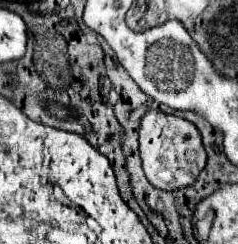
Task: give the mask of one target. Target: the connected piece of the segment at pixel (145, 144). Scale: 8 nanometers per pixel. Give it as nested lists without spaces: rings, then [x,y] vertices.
[[[147,112],[141,118],[139,124],[139,156],[141,166],[147,176],[147,180],[159,188],[159,190],[179,190],[185,186],[191,186],[201,168],[205,166],[205,148],[201,144],[201,134],[189,120],[175,116],[175,114],[163,114],[163,112]]]

